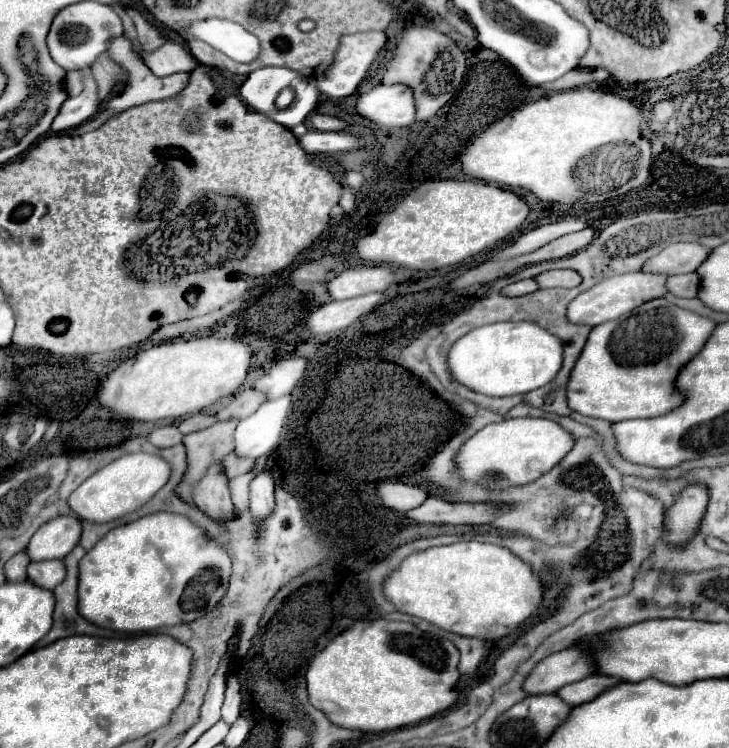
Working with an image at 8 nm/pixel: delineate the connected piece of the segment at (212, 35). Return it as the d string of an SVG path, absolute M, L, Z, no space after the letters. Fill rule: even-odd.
M207 19L195 23L195 37L225 51L227 57L239 63L251 63L259 55L259 39L241 25L225 19Z

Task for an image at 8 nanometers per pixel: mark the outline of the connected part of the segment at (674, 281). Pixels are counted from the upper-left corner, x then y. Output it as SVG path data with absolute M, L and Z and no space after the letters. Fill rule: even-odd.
M687 273L667 277L667 291L673 293L675 297L695 297L699 291L699 275Z

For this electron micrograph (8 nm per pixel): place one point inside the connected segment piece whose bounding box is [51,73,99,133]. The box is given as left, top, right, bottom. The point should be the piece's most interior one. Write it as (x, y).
(76, 110)

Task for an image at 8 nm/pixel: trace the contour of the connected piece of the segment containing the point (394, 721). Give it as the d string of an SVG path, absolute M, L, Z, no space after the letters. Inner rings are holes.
M359 619L343 633L333 637L307 667L307 697L309 703L321 709L331 723L359 731L389 731L405 725L415 725L439 711L449 709L457 701L453 689L459 671L459 651L453 641L423 633L413 623L387 621L387 619Z

